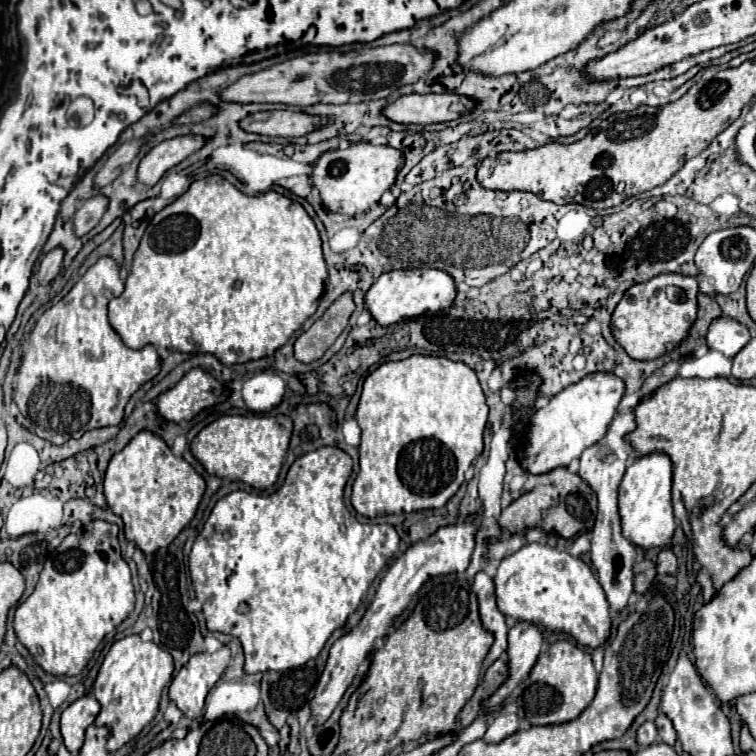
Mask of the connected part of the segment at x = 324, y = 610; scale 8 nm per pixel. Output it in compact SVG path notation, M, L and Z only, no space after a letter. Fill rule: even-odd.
M320 447L316 451L310 451L302 457L298 457L290 465L286 481L276 493L272 493L268 497L260 497L260 495L246 493L246 491L234 491L234 493L228 493L226 497L222 497L216 503L216 507L212 509L208 521L204 523L204 529L198 533L198 537L192 545L192 551L190 551L190 579L192 579L194 591L196 591L196 599L202 601L202 613L204 613L208 631L220 631L220 633L226 633L226 635L240 639L244 657L246 657L246 663L244 663L246 673L264 673L270 670L284 671L290 667L300 667L306 661L318 657L318 653L324 649L330 635L336 629L346 625L348 615L352 615L358 609L362 595L368 591L370 583L376 579L376 575L386 567L386 563L398 551L400 537L392 525L386 525L386 523L384 525L364 525L354 515L350 515L348 509L344 507L344 501L342 501L344 485L346 485L350 473L352 473L352 459L342 449ZM244 601L248 601L248 605L250 605L248 613L240 613L240 609L238 609Z

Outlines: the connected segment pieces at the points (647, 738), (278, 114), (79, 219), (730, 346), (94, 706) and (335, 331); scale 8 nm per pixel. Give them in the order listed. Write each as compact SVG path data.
M648 721L648 723L642 723L642 725L640 725L640 729L638 729L638 745L642 745L642 747L648 747L648 745L652 745L656 739L658 739L656 725L654 725L652 721Z
M278 109L278 111L266 111L266 113L254 113L246 117L240 127L250 133L260 135L280 135L280 137L304 137L324 125L324 117L310 115L304 111L290 111L290 109Z
M102 193L84 201L84 205L76 211L76 217L74 217L76 235L86 235L92 227L96 227L102 215L106 213L106 209L108 209L108 199Z
M722 317L710 325L706 341L712 351L720 351L726 357L734 357L750 341L750 331L742 323Z
M92 693L76 699L62 711L60 731L64 737L64 745L70 753L76 753L82 747L84 731L88 725L94 723L98 711L100 711L100 703Z
M350 291L342 293L326 313L304 331L294 343L294 355L302 363L312 363L324 355L324 351L338 339L338 335L348 325L350 315L354 313L354 295Z

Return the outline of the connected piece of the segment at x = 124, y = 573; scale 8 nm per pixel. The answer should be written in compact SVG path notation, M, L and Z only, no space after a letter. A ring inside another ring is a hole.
M92 521L80 531L70 533L56 549L56 553L44 563L34 593L16 609L14 631L18 641L30 651L34 661L50 675L72 677L78 675L90 661L94 649L100 645L106 633L120 625L134 609L132 575L126 561L120 555L118 527L108 521Z

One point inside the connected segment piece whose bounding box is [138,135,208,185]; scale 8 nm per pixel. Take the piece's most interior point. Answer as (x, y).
(169, 153)

